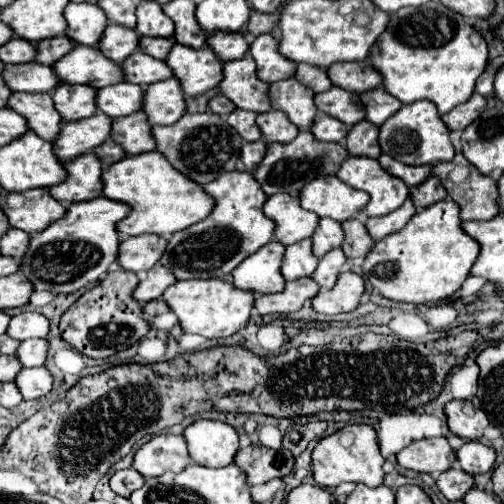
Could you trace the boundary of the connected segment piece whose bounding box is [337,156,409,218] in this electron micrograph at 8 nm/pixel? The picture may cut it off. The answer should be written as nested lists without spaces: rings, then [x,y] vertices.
[[[351,156],[343,160],[337,172],[337,178],[349,184],[351,188],[357,188],[369,194],[369,202],[359,210],[359,218],[385,216],[395,208],[399,208],[409,198],[407,184],[383,172],[379,162],[373,158]]]

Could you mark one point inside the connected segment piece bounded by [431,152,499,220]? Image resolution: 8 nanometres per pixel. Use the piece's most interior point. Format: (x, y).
(476, 194)

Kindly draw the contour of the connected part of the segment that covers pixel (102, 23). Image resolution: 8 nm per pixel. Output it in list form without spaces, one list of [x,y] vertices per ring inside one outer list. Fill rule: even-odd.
[[[67,4],[63,16],[67,20],[67,36],[83,46],[95,46],[107,26],[107,16],[95,4]]]

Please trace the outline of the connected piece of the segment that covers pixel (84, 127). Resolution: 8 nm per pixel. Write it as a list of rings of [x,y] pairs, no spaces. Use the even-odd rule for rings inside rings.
[[[95,114],[79,122],[67,122],[61,126],[55,142],[51,142],[53,152],[63,162],[73,160],[75,156],[81,156],[93,150],[95,146],[103,144],[109,132],[111,132],[111,118],[103,114]]]

